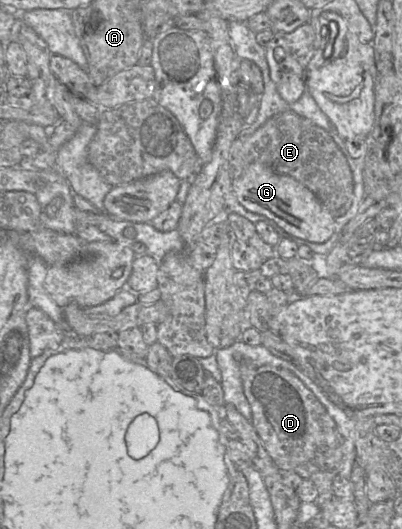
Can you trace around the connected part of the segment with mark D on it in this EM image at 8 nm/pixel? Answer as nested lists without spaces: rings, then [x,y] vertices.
[[[239,362],[245,396],[252,411],[254,426],[262,444],[279,470],[294,471],[303,479],[311,480],[318,491],[319,508],[334,497],[333,480],[340,473],[343,462],[343,437],[333,418],[315,395],[292,372],[281,367],[253,367],[251,362]]]

